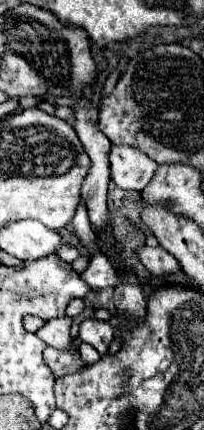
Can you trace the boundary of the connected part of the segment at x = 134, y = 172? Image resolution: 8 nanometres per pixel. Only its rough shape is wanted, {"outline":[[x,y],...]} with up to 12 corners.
{"outline":[[111,145],[111,181],[143,191],[157,163],[137,147]]}

